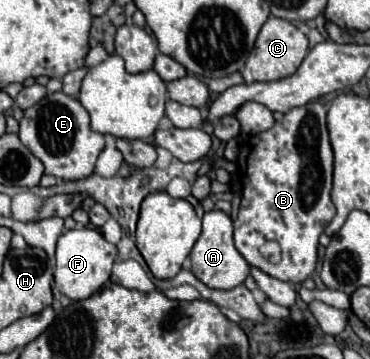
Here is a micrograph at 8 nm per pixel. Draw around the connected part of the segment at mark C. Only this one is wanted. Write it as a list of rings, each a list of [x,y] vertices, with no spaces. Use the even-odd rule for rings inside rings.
[[[269,16],[257,36],[253,52],[247,58],[243,80],[247,84],[253,84],[253,82],[269,82],[269,80],[281,80],[285,76],[291,76],[299,68],[307,52],[309,52],[309,42],[307,42],[307,36],[299,28],[295,28],[287,20]]]

